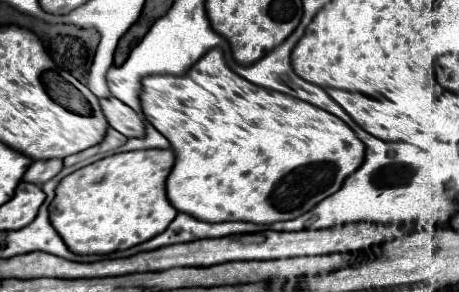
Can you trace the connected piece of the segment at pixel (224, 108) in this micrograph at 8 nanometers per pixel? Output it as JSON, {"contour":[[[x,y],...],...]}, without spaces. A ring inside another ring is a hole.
{"contour":[[[212,49],[208,51],[186,75],[150,75],[146,79],[142,79],[142,111],[144,117],[170,141],[172,151],[176,155],[176,163],[166,179],[166,191],[168,191],[168,199],[170,203],[182,211],[188,213],[196,219],[202,221],[210,221],[210,223],[218,223],[218,221],[250,221],[250,223],[260,223],[260,225],[270,225],[276,221],[290,221],[294,217],[300,217],[302,213],[310,211],[314,205],[318,205],[318,201],[326,199],[328,195],[336,193],[342,185],[342,181],[356,171],[362,161],[364,161],[364,143],[358,139],[358,135],[338,117],[334,117],[332,113],[314,107],[306,101],[300,101],[296,97],[288,97],[284,93],[278,91],[270,91],[258,85],[252,85],[250,81],[242,79],[240,75],[236,75],[234,71],[228,69],[226,61],[224,61],[224,53],[222,49]]]}

